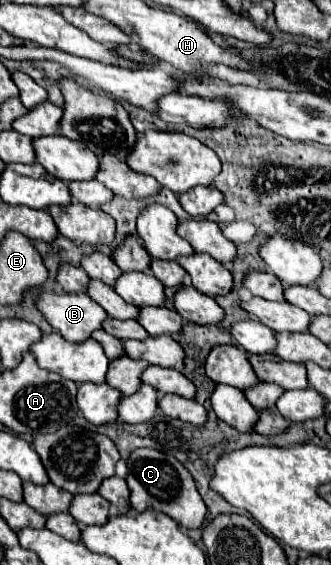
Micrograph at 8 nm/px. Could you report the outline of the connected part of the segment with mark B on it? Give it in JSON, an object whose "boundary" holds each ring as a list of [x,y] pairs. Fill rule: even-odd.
{"boundary":[[[40,292],[36,298],[36,308],[42,312],[46,322],[70,342],[82,342],[90,338],[94,330],[102,328],[102,322],[108,316],[84,292]]]}

